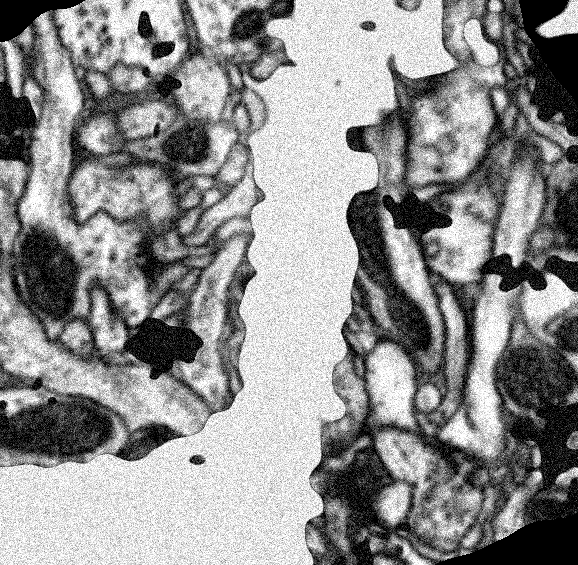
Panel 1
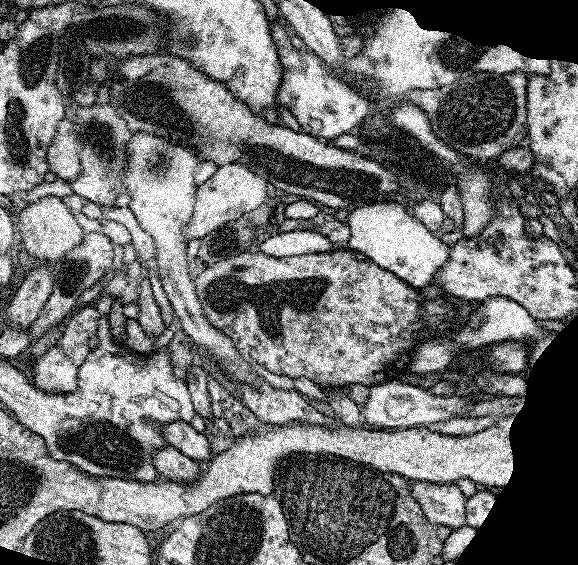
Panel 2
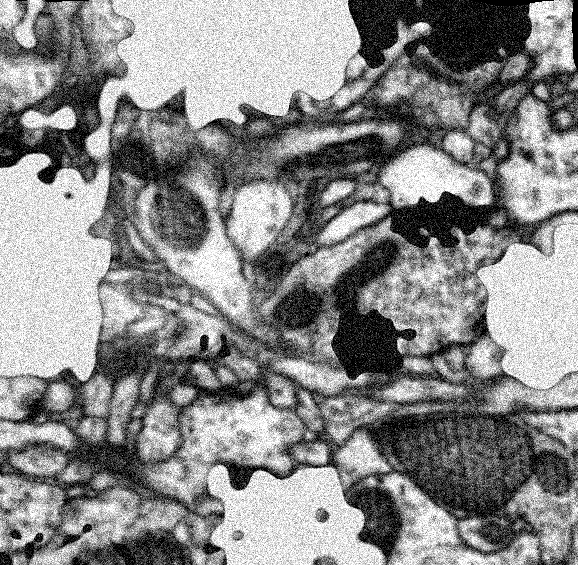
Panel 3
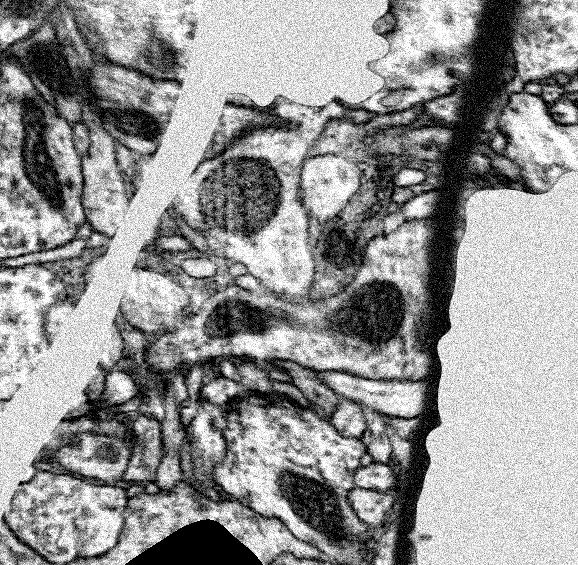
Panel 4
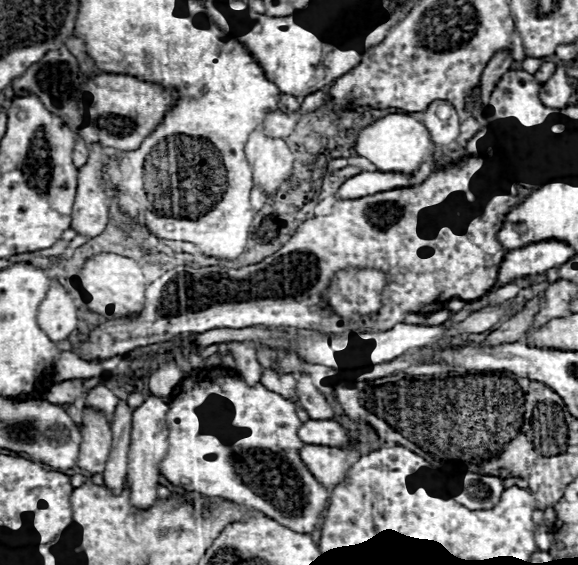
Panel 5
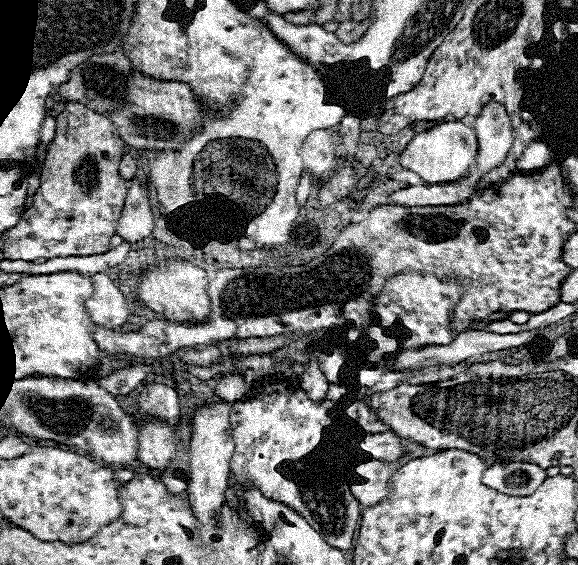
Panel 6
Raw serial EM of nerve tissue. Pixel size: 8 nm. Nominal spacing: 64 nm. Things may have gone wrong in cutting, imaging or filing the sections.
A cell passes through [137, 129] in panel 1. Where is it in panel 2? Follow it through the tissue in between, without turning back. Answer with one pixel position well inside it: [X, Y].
[33, 293]

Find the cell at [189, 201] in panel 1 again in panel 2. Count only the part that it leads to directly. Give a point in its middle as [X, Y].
[117, 319]

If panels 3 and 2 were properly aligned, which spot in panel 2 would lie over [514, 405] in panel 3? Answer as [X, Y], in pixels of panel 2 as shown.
[393, 461]

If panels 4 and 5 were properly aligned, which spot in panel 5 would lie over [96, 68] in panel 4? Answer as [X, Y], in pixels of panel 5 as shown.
[102, 81]

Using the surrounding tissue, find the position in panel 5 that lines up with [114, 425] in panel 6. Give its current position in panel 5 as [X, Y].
[64, 435]

